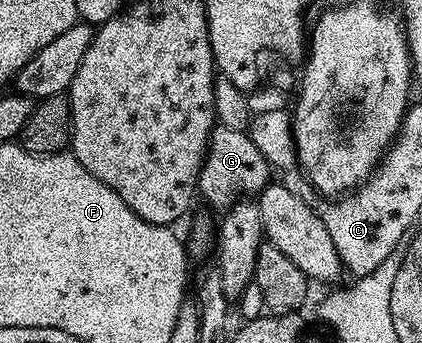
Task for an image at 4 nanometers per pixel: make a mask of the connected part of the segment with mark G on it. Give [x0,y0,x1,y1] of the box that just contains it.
[197,125,272,213]

